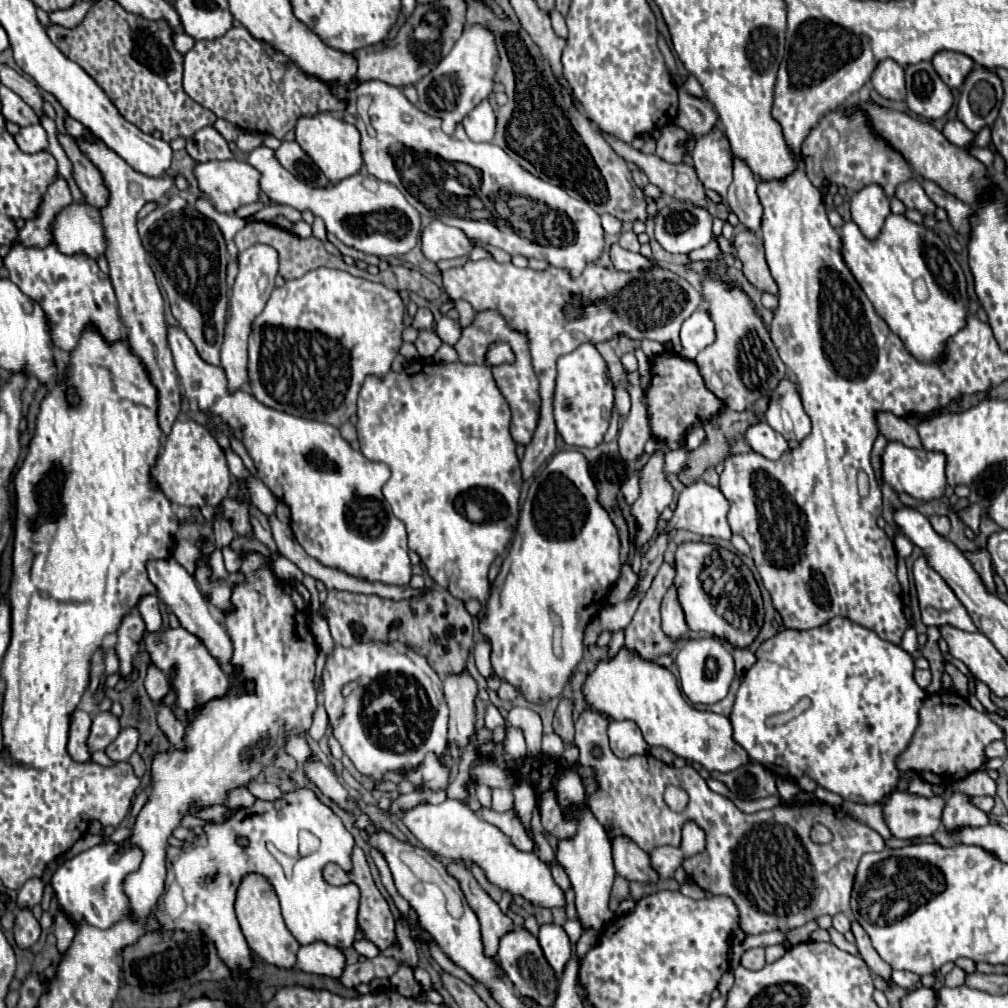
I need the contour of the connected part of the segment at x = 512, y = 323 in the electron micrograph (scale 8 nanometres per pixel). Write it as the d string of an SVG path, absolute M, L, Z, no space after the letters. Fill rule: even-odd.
M468 259L462 267L444 271L442 277L450 299L468 301L478 313L498 311L510 329L524 333L528 339L532 367L540 381L538 391L542 407L538 427L522 457L524 479L528 479L556 451L556 425L552 417L556 359L572 353L582 343L596 345L614 335L628 335L634 341L672 341L676 345L684 317L690 317L702 301L702 295L686 279L662 267L640 273L620 273L592 263L584 269L582 277L572 279L568 277L568 271L556 267L534 271L518 269L512 263L498 263L494 259Z

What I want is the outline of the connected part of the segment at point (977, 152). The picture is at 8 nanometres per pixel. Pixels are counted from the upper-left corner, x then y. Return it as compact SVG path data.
M970 147L969 151L973 157L976 157L979 161L984 163L988 169L992 167L994 162L994 153L988 148Z

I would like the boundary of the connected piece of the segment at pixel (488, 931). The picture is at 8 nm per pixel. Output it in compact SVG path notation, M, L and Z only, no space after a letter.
M450 863L446 865L448 875L452 875L470 905L470 909L476 913L480 921L480 933L482 933L482 945L486 957L496 957L500 937L510 933L514 929L514 923L500 911L500 907L484 893L484 889L476 883L474 875L462 865L462 863Z

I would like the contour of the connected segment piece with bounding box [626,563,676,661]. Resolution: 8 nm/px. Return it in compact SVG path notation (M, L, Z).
M664 563L652 579L652 585L638 605L630 625L626 627L626 647L638 651L644 659L650 661L664 653L670 653L676 645L676 641L672 641L660 629L660 599L664 597L672 581L674 567Z

